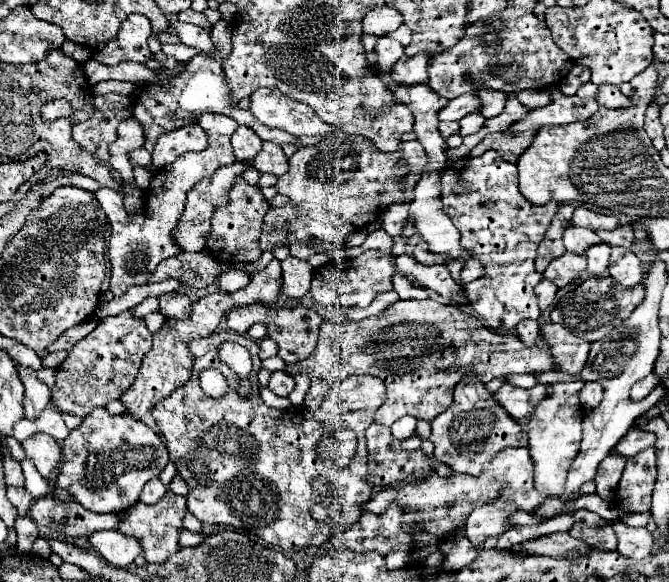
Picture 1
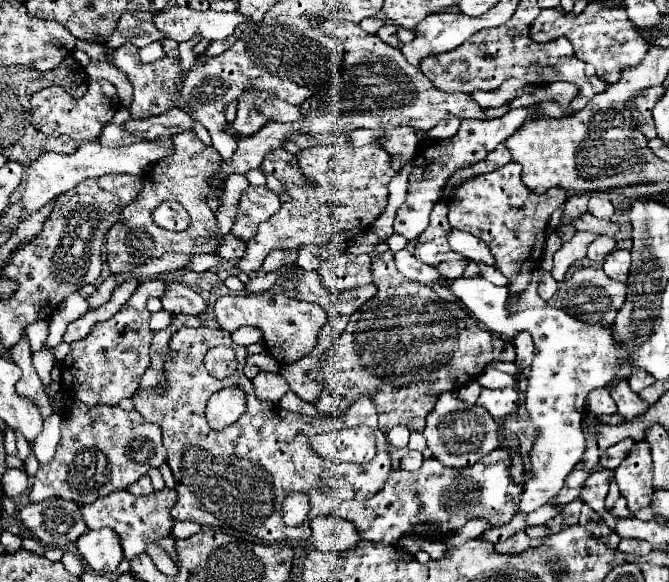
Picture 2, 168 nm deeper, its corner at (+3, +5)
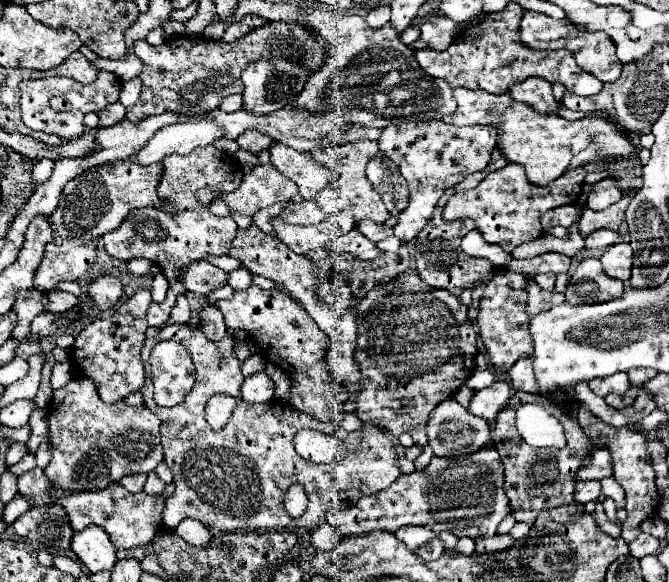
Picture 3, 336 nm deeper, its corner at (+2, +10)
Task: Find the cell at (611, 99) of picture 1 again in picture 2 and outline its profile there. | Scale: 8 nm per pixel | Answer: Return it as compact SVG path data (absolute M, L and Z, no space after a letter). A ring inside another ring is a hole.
M507 24L497 28L479 30L467 42L457 46L455 50L427 56L421 60L421 72L433 82L435 88L443 92L473 92L473 90L495 90L505 80L517 78L531 84L549 84L557 80L573 82L579 88L579 94L573 98L571 108L577 112L585 108L585 104L607 90L607 82L597 76L585 76L585 64L577 60L573 54L573 46L567 38L557 38L545 44L539 44L529 34L529 24L521 24L523 28L509 28Z

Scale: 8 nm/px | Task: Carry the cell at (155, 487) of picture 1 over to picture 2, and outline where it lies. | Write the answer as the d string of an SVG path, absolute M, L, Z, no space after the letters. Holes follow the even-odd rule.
M145 474L143 478L139 478L131 488L129 488L131 494L135 496L149 496L153 492L153 486L151 486L151 478Z

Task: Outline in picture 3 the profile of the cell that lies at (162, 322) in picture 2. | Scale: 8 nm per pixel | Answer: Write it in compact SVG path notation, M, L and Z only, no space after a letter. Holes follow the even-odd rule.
M212 145L198 147L188 155L164 157L164 167L166 169L158 185L158 197L164 201L172 201L174 213L166 213L156 207L134 209L120 223L118 229L102 235L104 247L114 259L130 261L130 259L142 257L162 267L170 283L170 295L166 295L162 303L152 303L148 307L148 325L154 325L154 327L160 327L166 323L170 309L176 303L176 297L186 293L184 283L180 283L180 273L184 273L184 269L188 269L192 261L204 259L206 255L226 255L232 245L232 239L236 237L236 229L238 229L236 223L228 217L216 217L206 207L202 207L196 201L194 191L202 187L208 187L212 191L236 191L244 179L242 165L238 165L232 155L222 153Z

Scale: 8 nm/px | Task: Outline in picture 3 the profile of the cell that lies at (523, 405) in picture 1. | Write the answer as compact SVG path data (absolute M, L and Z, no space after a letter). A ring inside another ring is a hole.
M496 381L488 389L476 391L472 395L468 411L476 417L484 417L486 421L494 421L494 417L508 403L508 399L510 399L510 385L504 381Z

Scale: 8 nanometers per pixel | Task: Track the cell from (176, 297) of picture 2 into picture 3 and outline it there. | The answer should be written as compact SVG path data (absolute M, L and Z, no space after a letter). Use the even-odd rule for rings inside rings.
M212 305L202 307L202 311L200 311L200 325L202 325L204 335L206 335L210 341L220 341L222 337L234 333L234 331L226 329L222 313L220 313L216 307L212 307Z

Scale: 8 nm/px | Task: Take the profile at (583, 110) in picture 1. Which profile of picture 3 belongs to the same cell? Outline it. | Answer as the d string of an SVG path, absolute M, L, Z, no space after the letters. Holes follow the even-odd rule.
M394 121L384 127L378 145L400 167L410 187L410 203L398 215L398 225L394 227L394 235L406 243L432 219L434 207L446 189L460 183L468 173L486 169L490 153L496 147L496 133L488 125L456 127L444 121Z

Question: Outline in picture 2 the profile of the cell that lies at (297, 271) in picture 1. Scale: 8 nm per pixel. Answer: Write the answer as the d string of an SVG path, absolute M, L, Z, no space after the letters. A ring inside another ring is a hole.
M278 273L264 274L252 278L245 286L245 291L249 294L258 294L267 291L274 284L279 282Z

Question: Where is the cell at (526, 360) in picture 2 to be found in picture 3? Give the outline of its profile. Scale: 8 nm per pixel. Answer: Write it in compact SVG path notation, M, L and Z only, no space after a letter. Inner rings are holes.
M522 357L520 361L516 361L516 365L510 369L508 373L510 385L514 391L526 391L526 393L538 393L538 385L536 385L536 377L532 373L532 359L530 357Z

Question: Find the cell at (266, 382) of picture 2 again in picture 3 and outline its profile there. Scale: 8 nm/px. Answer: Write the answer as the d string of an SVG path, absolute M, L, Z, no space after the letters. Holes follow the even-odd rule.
M256 373L248 379L244 379L242 389L240 389L240 399L250 405L268 403L268 401L272 401L272 395L274 395L274 385L266 373Z

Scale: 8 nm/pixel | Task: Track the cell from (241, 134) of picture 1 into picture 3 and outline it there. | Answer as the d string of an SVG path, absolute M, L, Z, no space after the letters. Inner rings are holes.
M274 57L272 61L252 61L242 73L244 109L256 115L264 115L264 113L274 113L286 105L292 105L292 101L296 101L296 97L304 89L308 75L310 69L304 69L304 65L300 65L298 61L288 61L282 57Z

